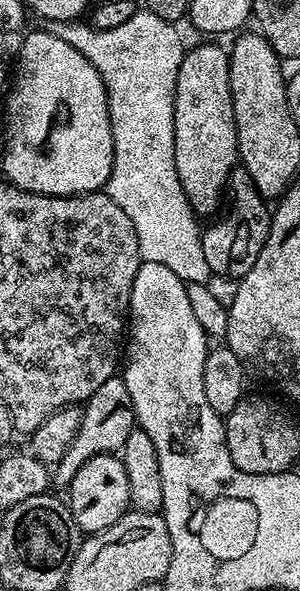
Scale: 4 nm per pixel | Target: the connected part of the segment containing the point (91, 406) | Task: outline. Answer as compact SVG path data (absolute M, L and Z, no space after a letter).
M114 377L110 381L104 382L96 392L94 392L87 403L82 407L82 425L78 425L78 433L74 441L70 441L70 449L62 457L60 463L54 467L54 483L60 486L60 489L67 488L71 483L74 473L90 461L90 457L99 455L116 455L123 451L126 445L126 437L136 427L136 414L130 401L130 389L126 389L123 378Z

